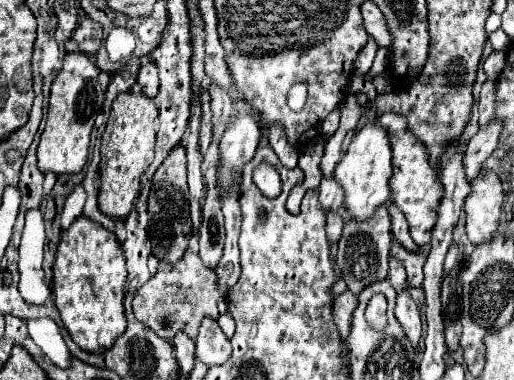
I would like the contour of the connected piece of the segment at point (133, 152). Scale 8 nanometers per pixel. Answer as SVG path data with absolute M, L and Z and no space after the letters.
M124 92L112 104L112 114L108 126L102 134L100 148L100 194L98 206L100 212L118 220L128 218L138 194L140 194L140 178L148 170L154 160L154 140L156 140L156 120L158 110L152 98L144 94Z

